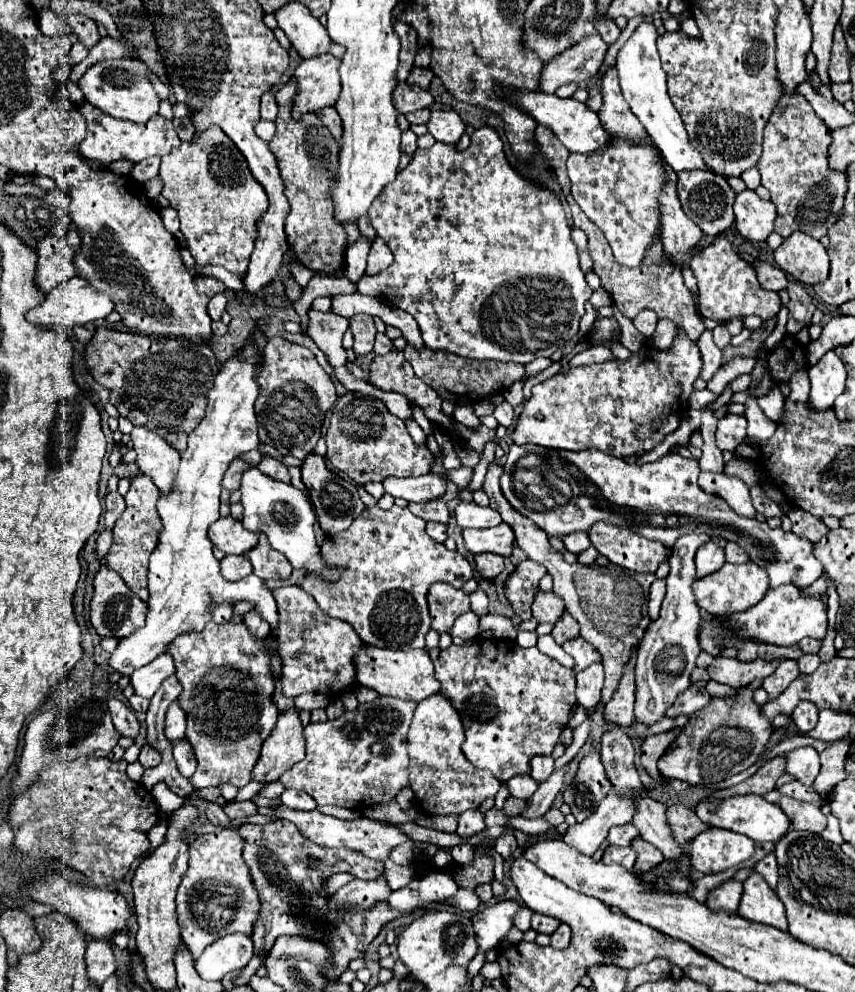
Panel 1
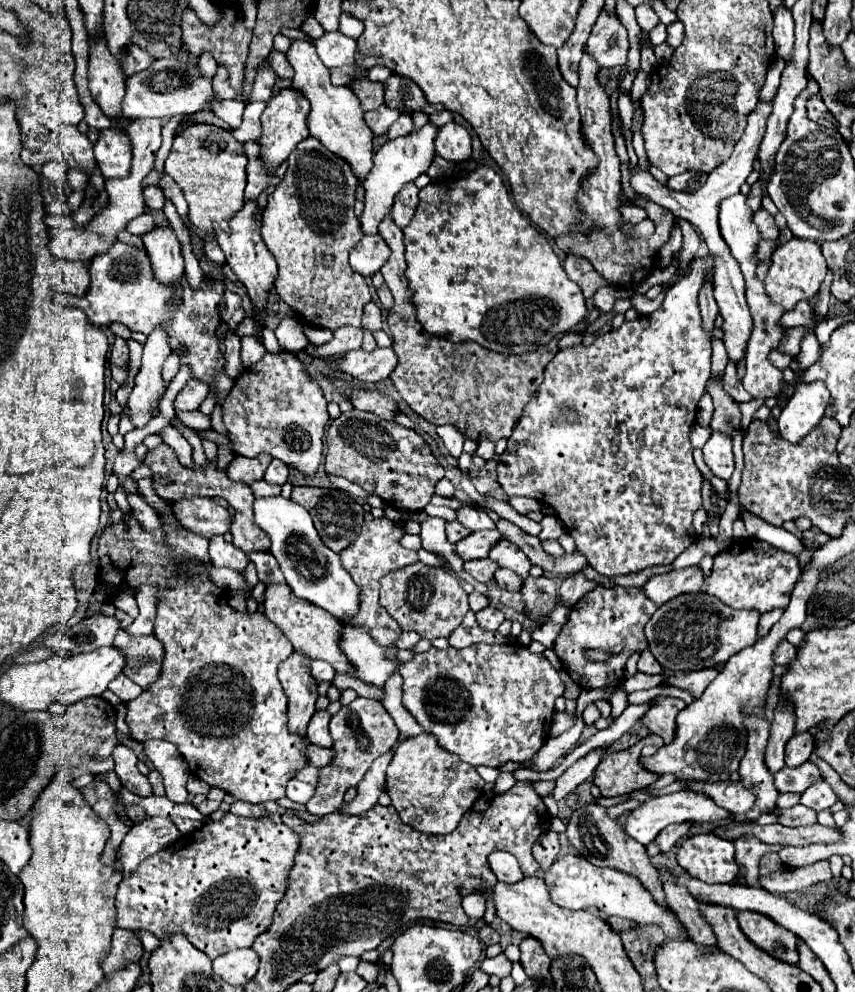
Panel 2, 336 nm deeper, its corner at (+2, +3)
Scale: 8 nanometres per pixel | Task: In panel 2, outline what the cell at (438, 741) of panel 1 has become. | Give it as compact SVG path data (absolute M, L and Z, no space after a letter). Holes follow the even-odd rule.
M428 732L398 744L386 776L386 792L392 798L392 806L398 810L402 822L426 834L452 832L460 818L480 798L482 788L484 780L476 768L452 756Z

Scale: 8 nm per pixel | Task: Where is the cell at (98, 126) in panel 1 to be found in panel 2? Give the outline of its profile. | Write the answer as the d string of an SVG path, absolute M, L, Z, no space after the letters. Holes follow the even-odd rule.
M100 130L100 136L94 144L94 156L104 178L128 176L132 162L132 146L126 130Z

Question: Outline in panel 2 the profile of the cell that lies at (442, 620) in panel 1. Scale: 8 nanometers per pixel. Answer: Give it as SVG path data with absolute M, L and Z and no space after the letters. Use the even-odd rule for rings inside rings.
M416 562L408 568L388 572L380 584L380 604L388 608L392 616L396 616L396 622L400 622L404 630L414 630L428 640L450 636L462 624L464 614L468 612L468 594L444 568L432 568Z

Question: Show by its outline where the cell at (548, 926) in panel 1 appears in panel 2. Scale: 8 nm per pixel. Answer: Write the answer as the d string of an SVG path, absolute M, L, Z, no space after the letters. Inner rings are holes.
M528 936L522 940L520 944L520 950L522 950L522 956L520 956L520 962L526 970L526 974L550 974L550 958L548 954L544 952L542 944Z

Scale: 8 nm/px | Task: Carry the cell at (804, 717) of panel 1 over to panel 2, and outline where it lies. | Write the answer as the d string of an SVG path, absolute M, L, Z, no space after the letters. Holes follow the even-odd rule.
M810 732L794 734L786 744L786 766L790 768L800 766L804 760L810 758L812 748L814 748L814 736Z

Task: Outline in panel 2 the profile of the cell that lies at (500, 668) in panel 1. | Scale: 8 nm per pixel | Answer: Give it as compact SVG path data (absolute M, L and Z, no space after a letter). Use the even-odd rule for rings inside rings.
M512 642L512 644L502 644L502 646L490 646L490 644L472 644L468 648L446 648L446 650L438 650L438 648L430 648L428 652L416 654L410 662L400 666L400 674L404 678L404 706L410 710L410 714L416 718L416 722L430 734L434 734L438 738L438 744L442 748L446 748L448 752L452 752L454 756L458 756L460 760L472 764L472 766L504 766L506 762L524 762L528 758L532 758L538 748L546 742L550 726L552 726L552 718L556 714L556 706L554 700L564 696L564 684L556 672L556 668L550 664L550 660L544 654L532 654L526 646L522 646L520 642Z

